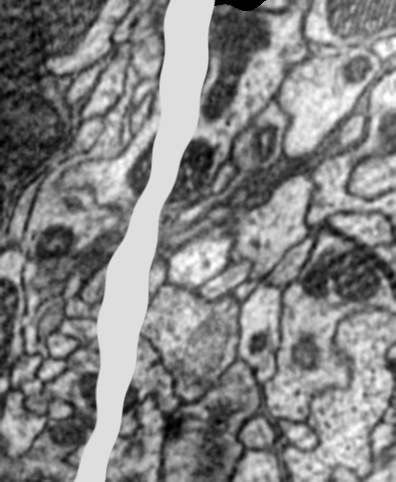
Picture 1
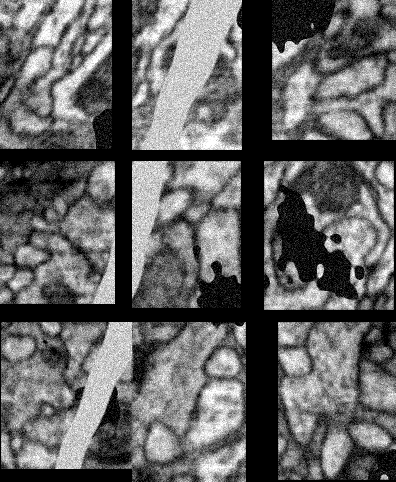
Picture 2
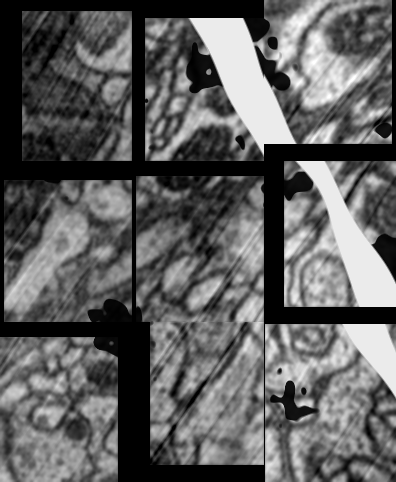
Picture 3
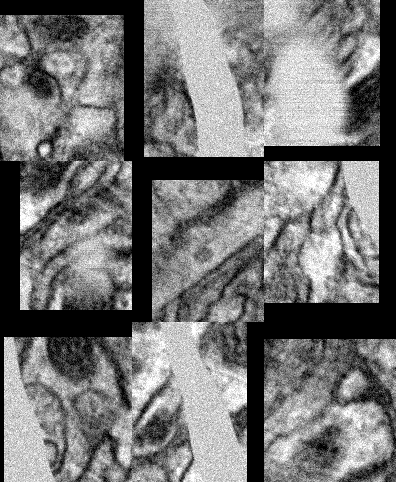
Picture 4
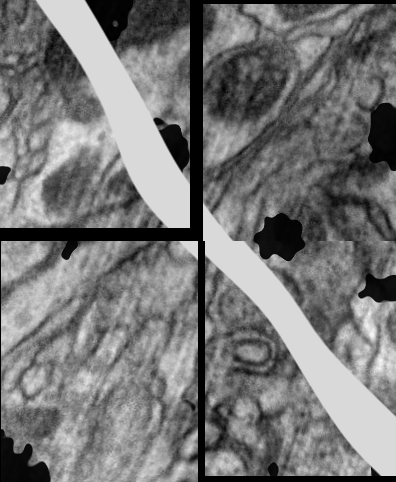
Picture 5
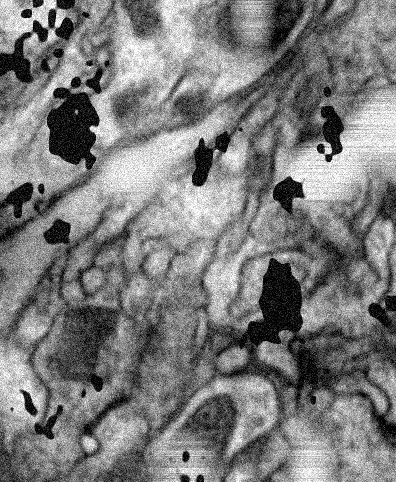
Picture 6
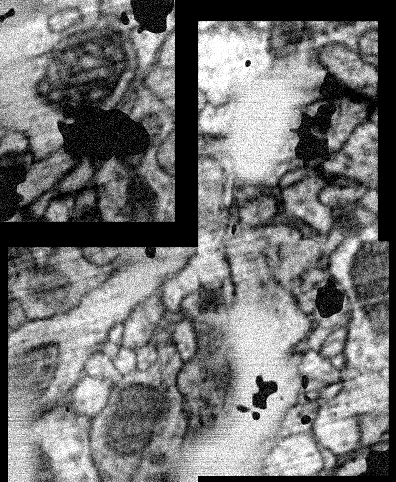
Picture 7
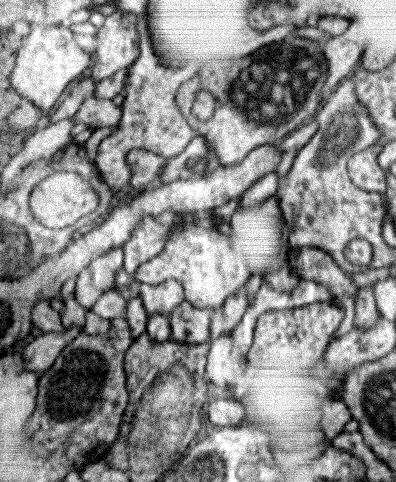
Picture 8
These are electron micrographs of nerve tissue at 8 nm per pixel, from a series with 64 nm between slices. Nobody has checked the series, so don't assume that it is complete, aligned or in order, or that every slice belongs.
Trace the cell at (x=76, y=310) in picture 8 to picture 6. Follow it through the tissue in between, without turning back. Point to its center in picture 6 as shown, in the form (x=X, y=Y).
(x=73, y=291)

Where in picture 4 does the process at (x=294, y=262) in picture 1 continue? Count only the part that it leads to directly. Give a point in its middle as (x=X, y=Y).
(x=326, y=215)

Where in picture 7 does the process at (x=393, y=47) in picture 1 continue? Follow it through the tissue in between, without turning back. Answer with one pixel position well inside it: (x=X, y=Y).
(x=147, y=39)

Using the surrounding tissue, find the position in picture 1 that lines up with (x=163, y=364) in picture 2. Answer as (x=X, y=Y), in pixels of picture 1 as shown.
(x=191, y=433)

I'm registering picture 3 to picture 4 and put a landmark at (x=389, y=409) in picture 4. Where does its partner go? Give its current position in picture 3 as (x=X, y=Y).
(x=288, y=436)

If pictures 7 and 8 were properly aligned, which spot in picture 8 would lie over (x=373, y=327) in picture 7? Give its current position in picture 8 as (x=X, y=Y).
(x=160, y=67)

